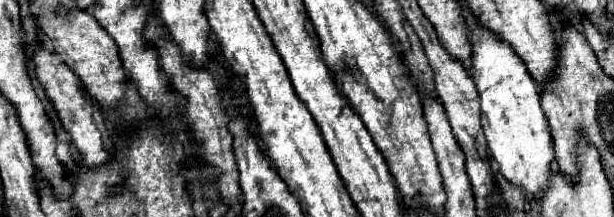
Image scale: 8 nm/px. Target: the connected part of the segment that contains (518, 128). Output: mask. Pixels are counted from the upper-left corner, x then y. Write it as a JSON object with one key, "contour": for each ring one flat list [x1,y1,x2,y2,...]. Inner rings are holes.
{"contour":[[469,17,471,21,471,45,473,45,473,81,477,85,481,97,481,123,485,137,489,141,489,153,499,165,499,173,519,187,527,201,539,199,551,187,551,165,555,161,553,141,547,125,547,117,539,103,541,89,531,79,527,69,523,69,523,61,515,55,515,51,503,43,495,33,481,29,481,25]]}

